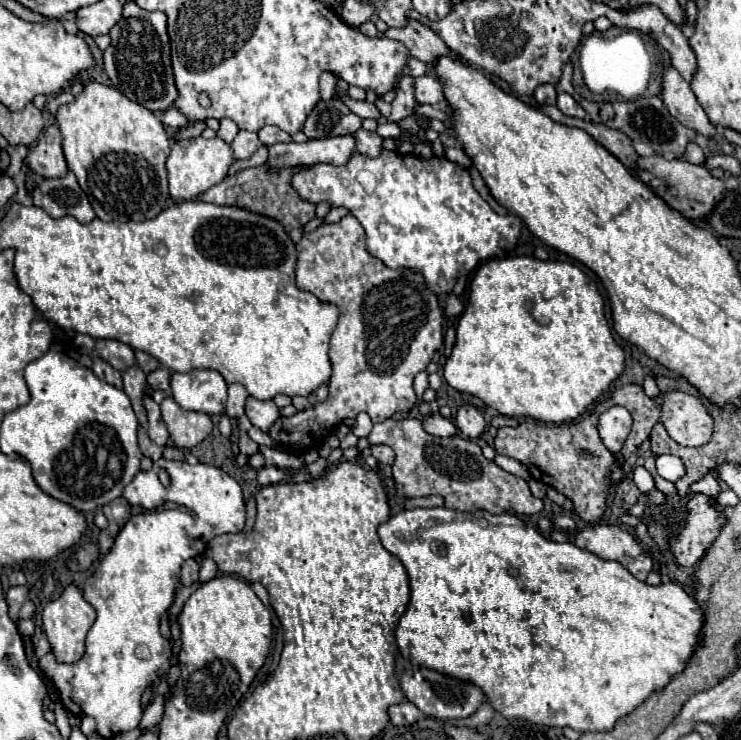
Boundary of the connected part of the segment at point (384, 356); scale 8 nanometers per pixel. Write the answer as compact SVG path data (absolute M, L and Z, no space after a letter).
M348 214L340 222L320 224L314 232L306 234L298 244L298 264L296 264L296 284L300 290L312 292L316 298L332 302L340 308L340 320L330 340L330 360L332 360L332 378L330 378L330 396L326 402L302 410L292 418L278 418L272 426L270 436L286 444L286 448L304 452L314 446L322 446L324 438L344 420L356 418L356 414L370 414L372 422L384 422L394 412L408 412L418 404L418 398L412 388L412 380L418 372L426 370L434 352L442 346L442 308L438 296L428 290L422 274L414 270L392 270L380 262L380 258L372 258L366 248L366 234L360 222Z

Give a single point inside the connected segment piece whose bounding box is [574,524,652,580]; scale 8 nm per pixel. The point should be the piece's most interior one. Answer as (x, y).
(608, 542)

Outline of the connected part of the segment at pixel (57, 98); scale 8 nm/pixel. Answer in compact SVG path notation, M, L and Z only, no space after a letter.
M64 90L62 94L47 95L45 109L48 110L51 115L55 115L61 105L72 102L72 100L74 100L74 96L72 96L68 90Z

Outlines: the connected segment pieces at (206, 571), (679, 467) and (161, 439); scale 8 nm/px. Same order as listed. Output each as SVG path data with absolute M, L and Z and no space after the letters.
M206 558L202 562L202 566L200 566L200 578L198 578L198 582L204 584L204 582L212 580L214 576L216 576L216 562L212 558Z
M674 454L656 456L656 468L658 468L658 474L670 482L678 482L680 478L686 476L686 466L684 466L682 458L678 458Z
M150 396L144 398L144 406L146 406L146 412L148 412L148 436L150 436L150 440L156 442L158 446L166 446L168 430L166 430L164 422L162 422L160 406Z

